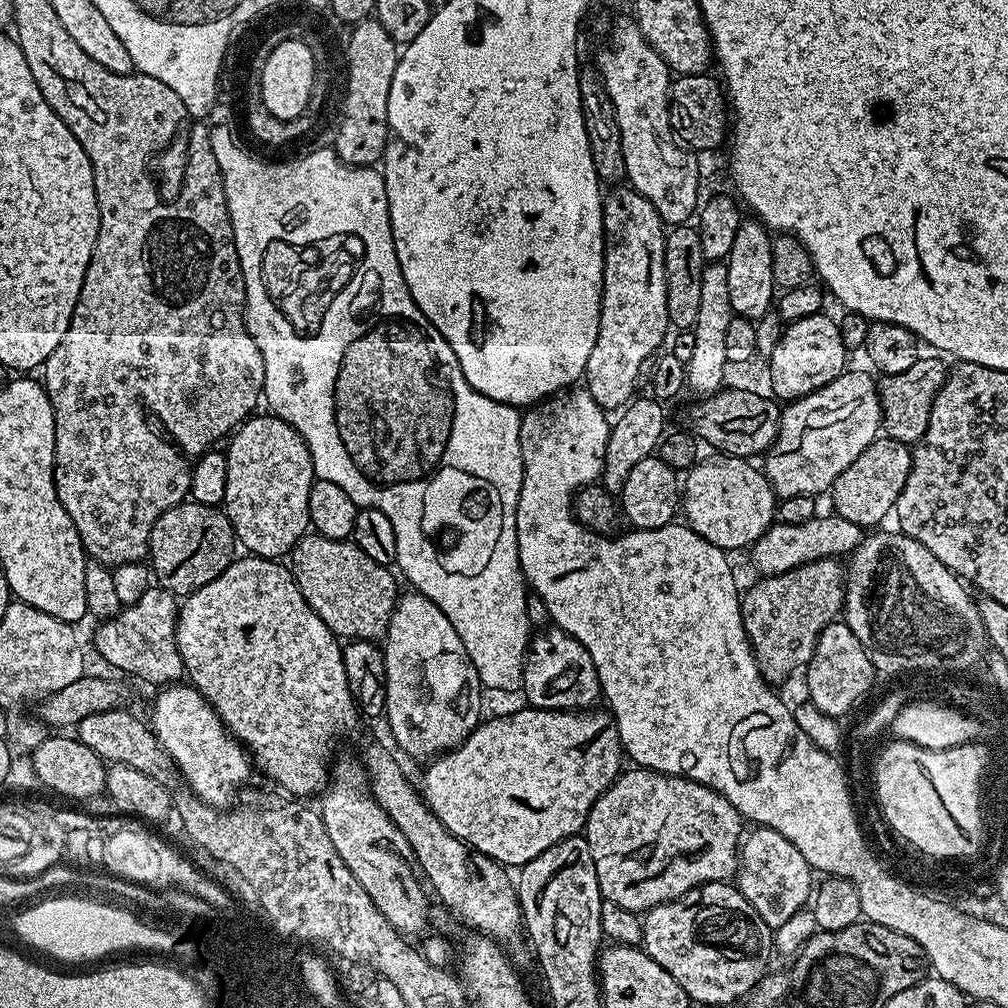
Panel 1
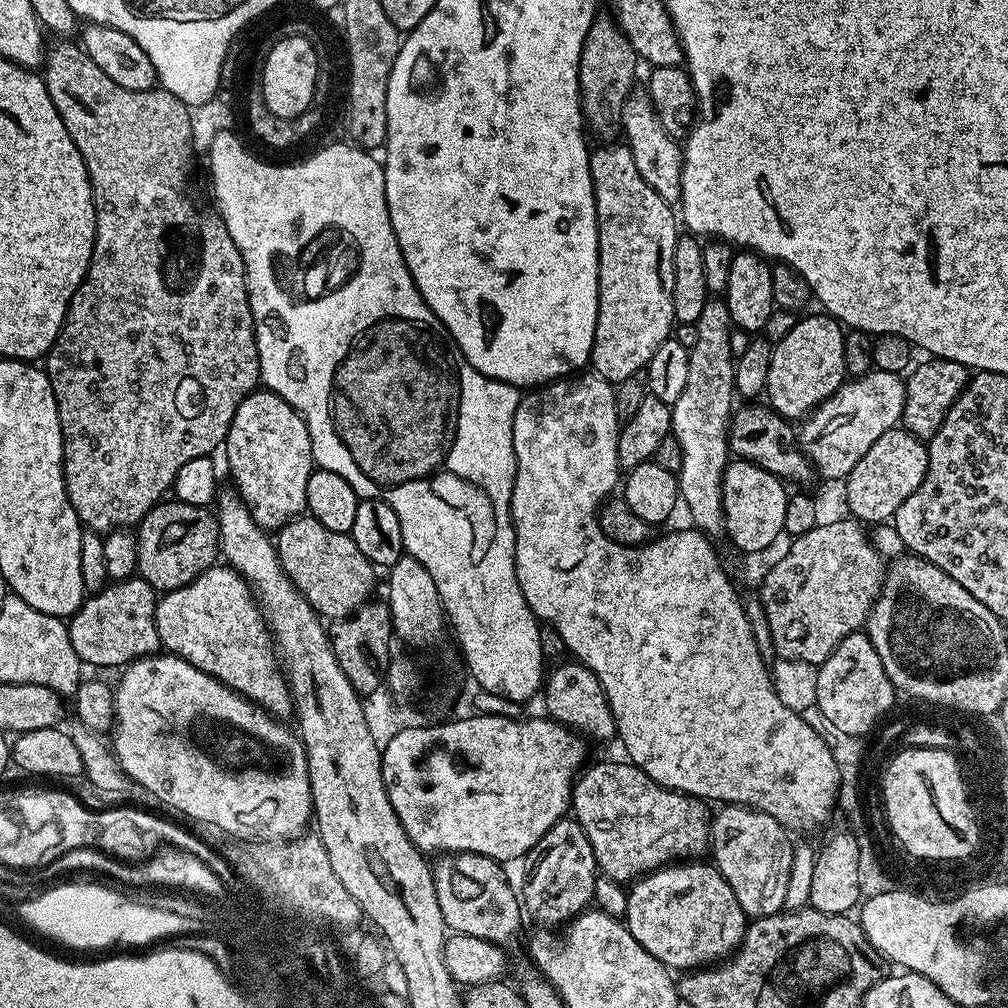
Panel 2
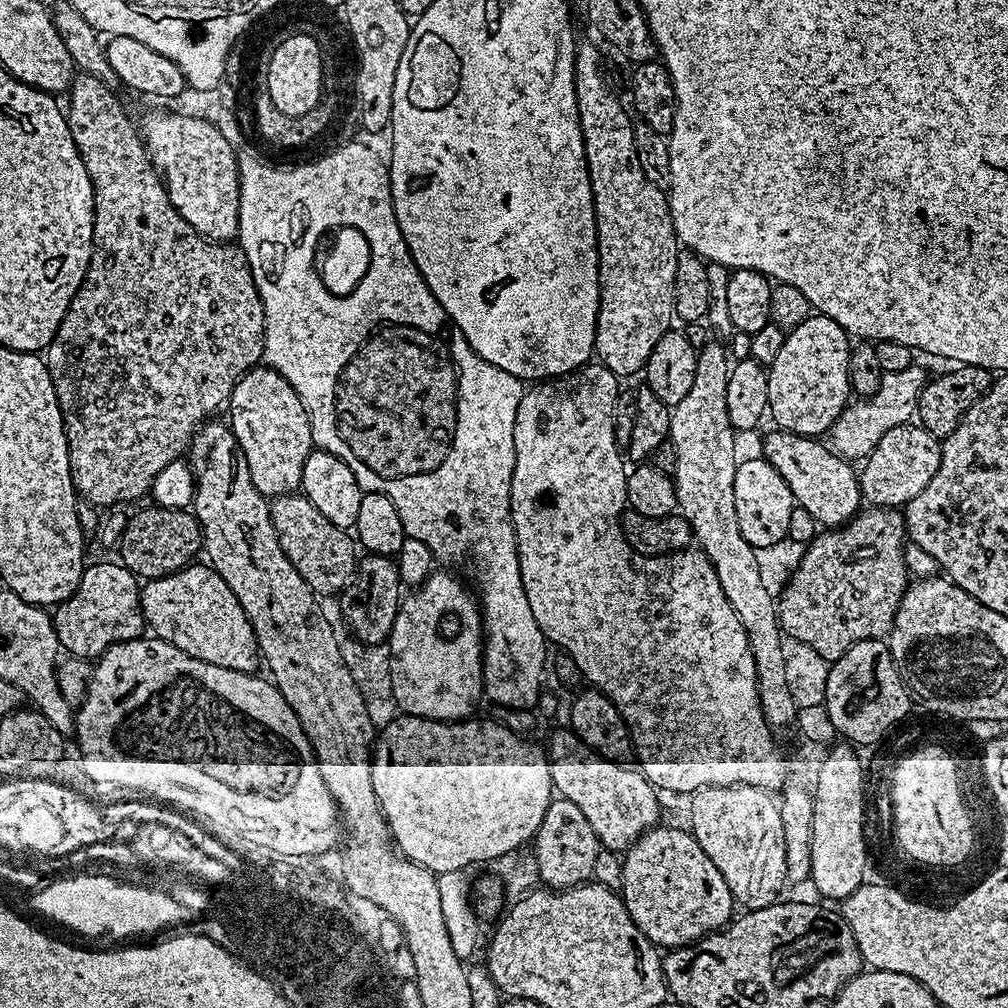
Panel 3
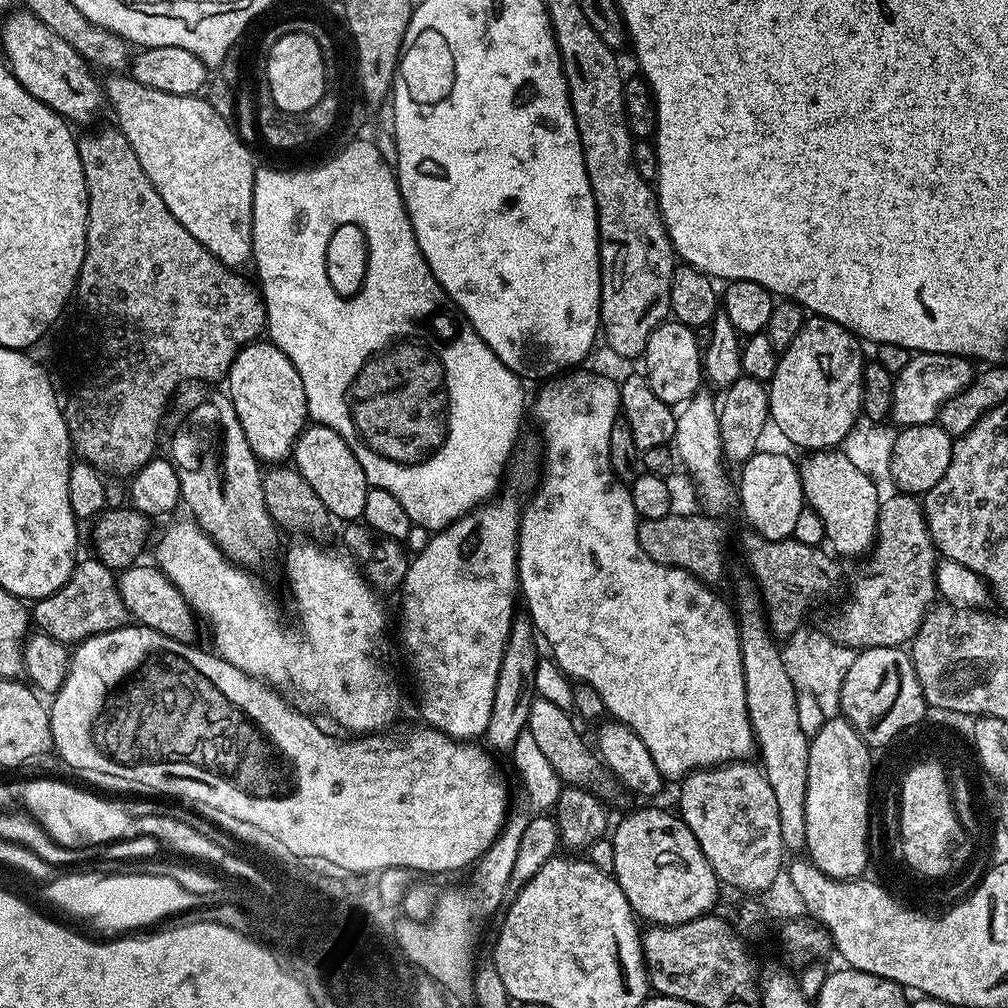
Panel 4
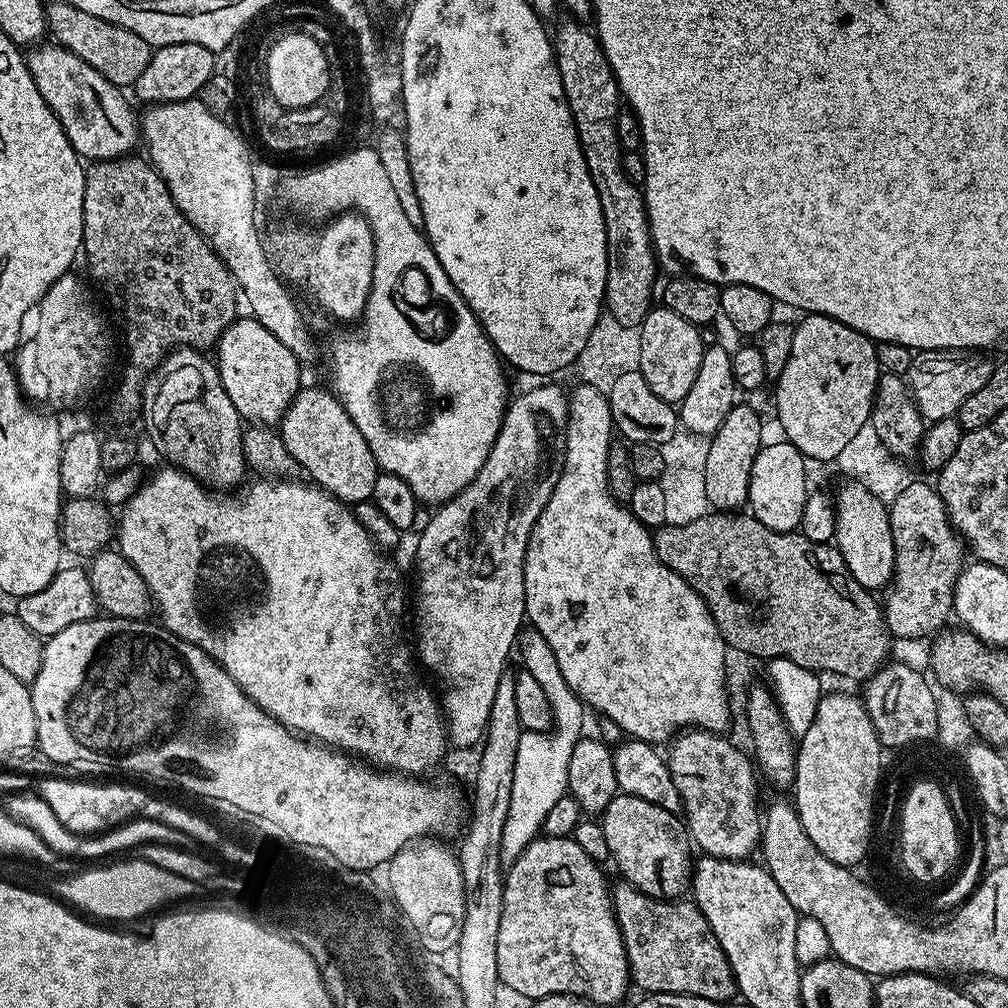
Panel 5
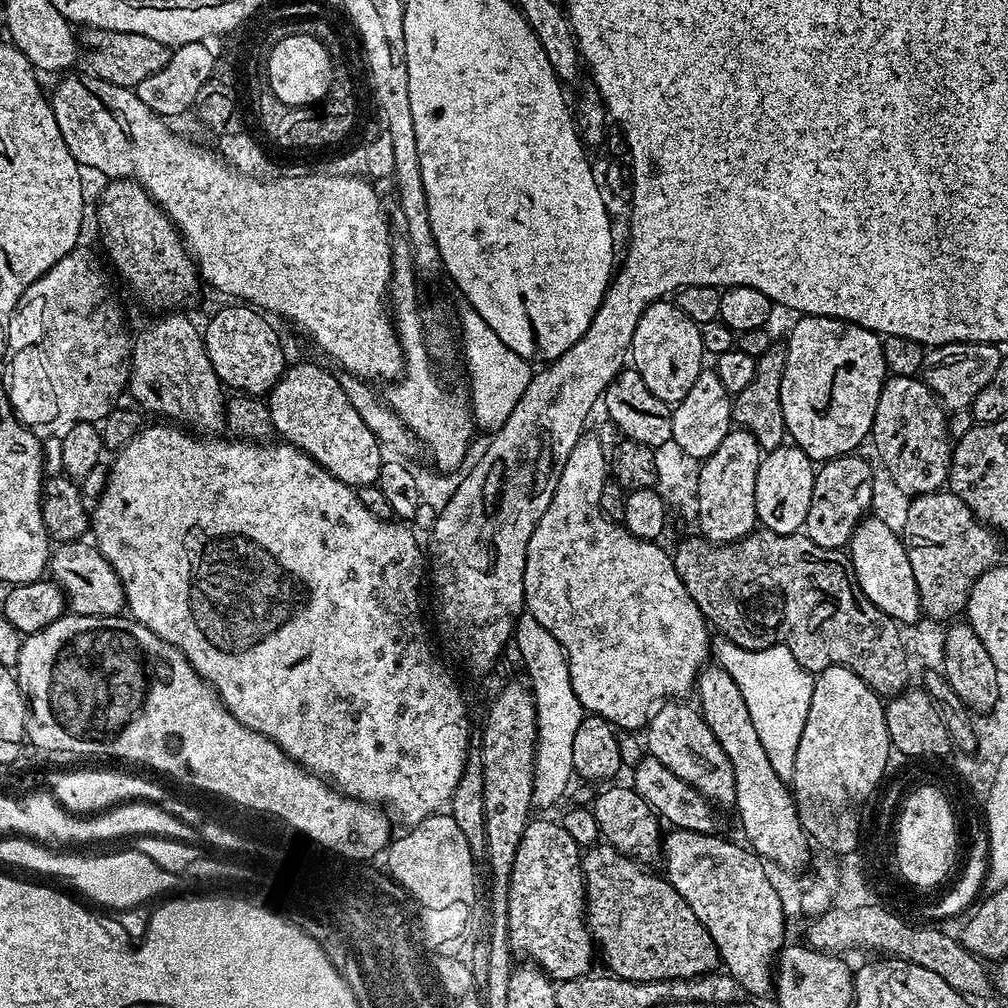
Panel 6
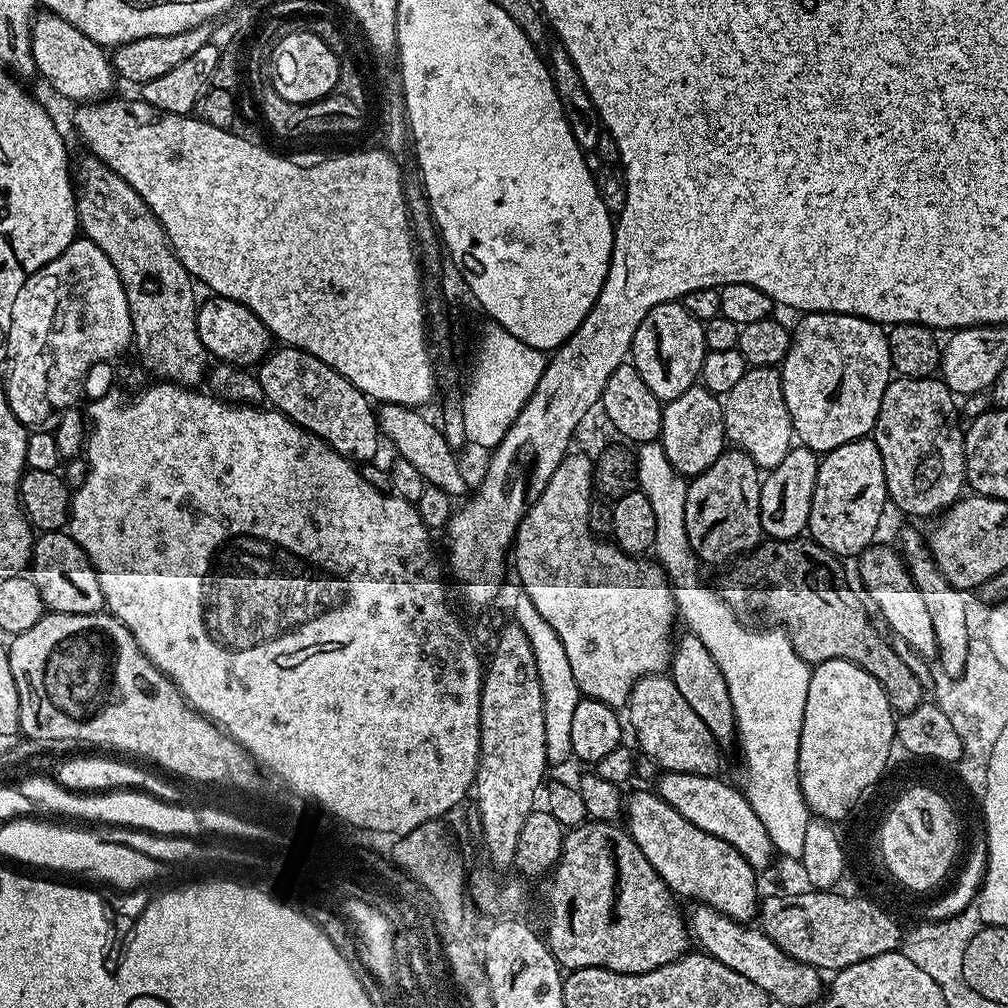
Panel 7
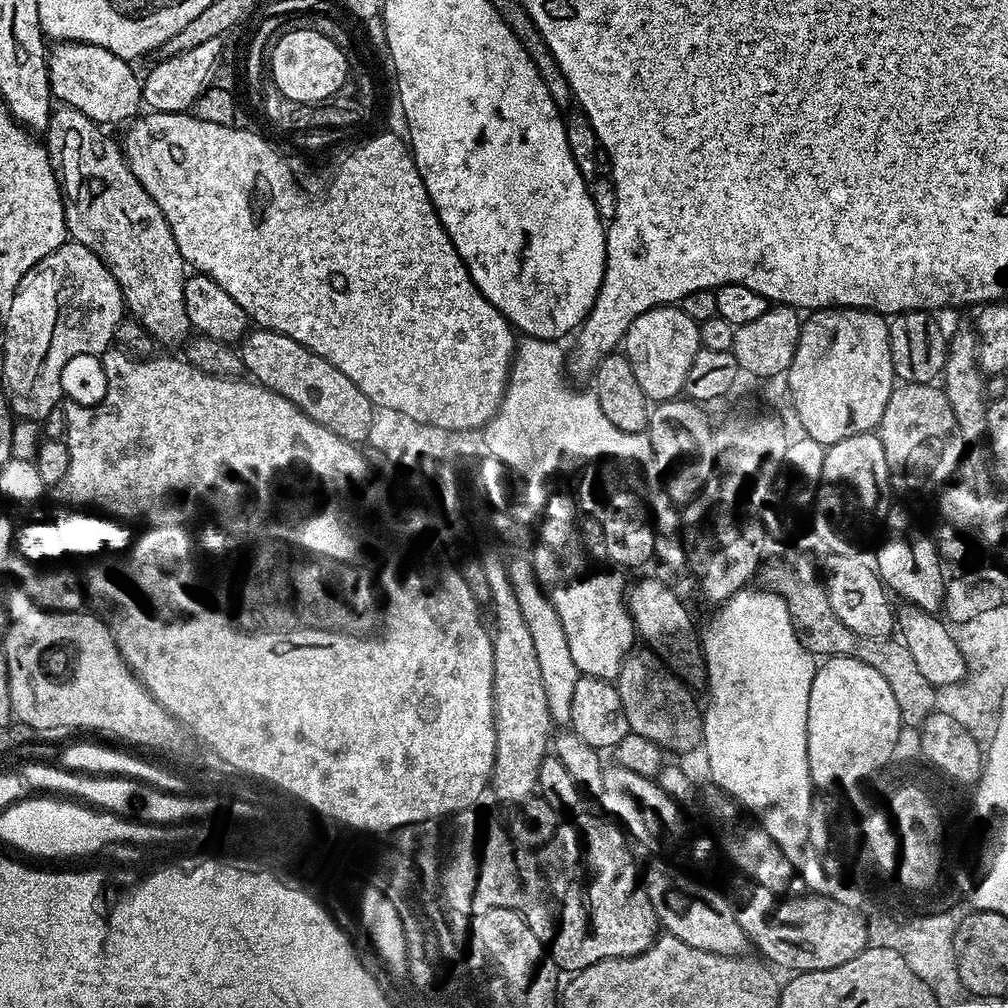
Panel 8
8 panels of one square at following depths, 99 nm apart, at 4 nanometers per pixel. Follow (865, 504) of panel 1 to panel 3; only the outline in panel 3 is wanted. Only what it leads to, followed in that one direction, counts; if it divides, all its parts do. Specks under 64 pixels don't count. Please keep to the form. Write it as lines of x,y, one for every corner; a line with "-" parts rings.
916,422
886,430
878,446
874,446
874,450
863,461
864,469
859,469
861,497
877,508
900,508
908,504
918,494
922,494
930,478
938,474
940,446
941,441

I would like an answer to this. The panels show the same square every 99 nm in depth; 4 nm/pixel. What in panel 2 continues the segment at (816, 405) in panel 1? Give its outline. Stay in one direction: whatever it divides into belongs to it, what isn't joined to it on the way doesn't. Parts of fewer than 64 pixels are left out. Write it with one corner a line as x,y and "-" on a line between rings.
873,370
865,376
841,384
829,400
822,401
814,411
808,413
799,425
798,443
813,469
819,475
821,472
828,480
840,482
847,478
850,470
854,470
858,458
862,458
862,454
866,454
866,450
870,450
870,446
874,446
874,442
878,442
878,438
882,438
888,428
895,428
901,423
904,415
904,386
905,381
897,373

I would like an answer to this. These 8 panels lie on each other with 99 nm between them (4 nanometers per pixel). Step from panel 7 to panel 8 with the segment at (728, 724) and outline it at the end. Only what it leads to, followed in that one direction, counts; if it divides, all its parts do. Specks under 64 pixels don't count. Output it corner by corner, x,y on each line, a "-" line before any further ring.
640,580
629,587
626,592
628,613
636,627
636,635
645,640
647,651
662,660
678,679
683,680
689,688
699,689
708,678
702,636
698,624
692,621
685,601
672,589
671,583
660,580

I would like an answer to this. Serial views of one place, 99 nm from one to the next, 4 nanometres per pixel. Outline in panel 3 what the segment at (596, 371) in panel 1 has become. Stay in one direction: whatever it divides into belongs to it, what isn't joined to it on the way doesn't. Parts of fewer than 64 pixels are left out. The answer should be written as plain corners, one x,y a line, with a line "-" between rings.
578,44
575,45
576,57
571,63
576,75
578,118
596,211
596,254
600,266
600,309
596,315
594,352
599,363
618,378
625,378
647,365
654,346
658,346
658,338
669,331
671,324
668,323
674,320
672,299
678,241
676,231
672,229
672,215
665,189
654,186
654,182
642,174
636,153
636,130
629,109
620,105
615,90
604,81
599,50
592,44

